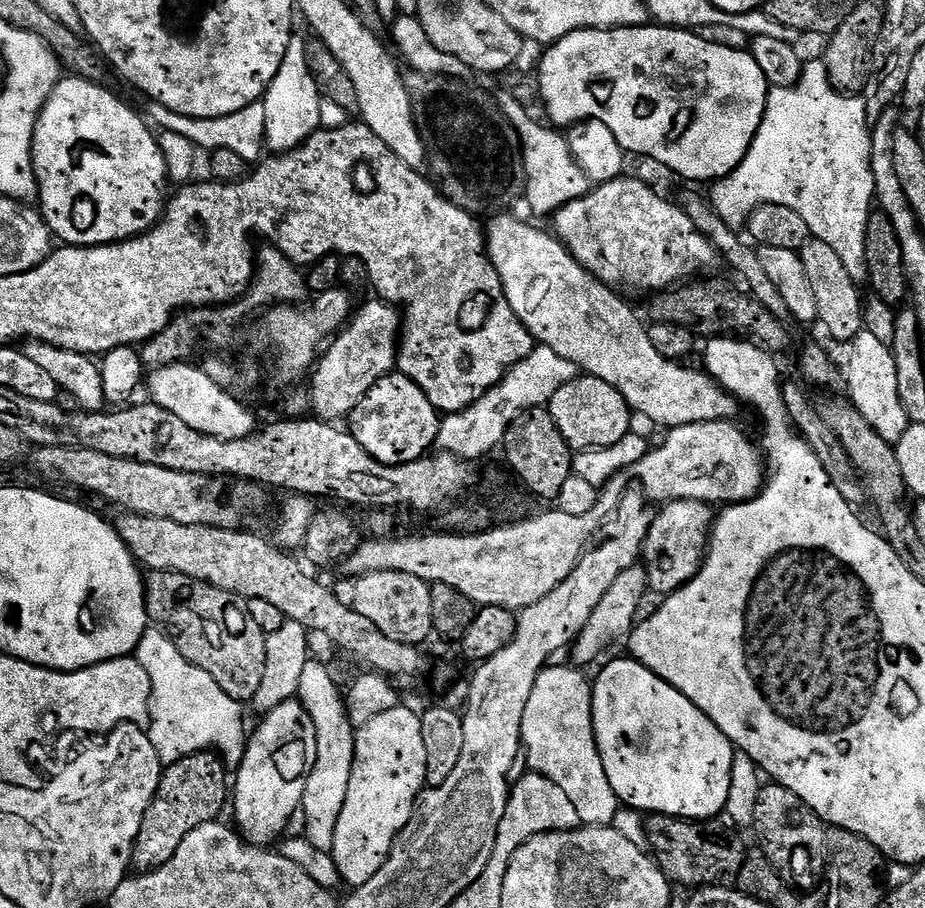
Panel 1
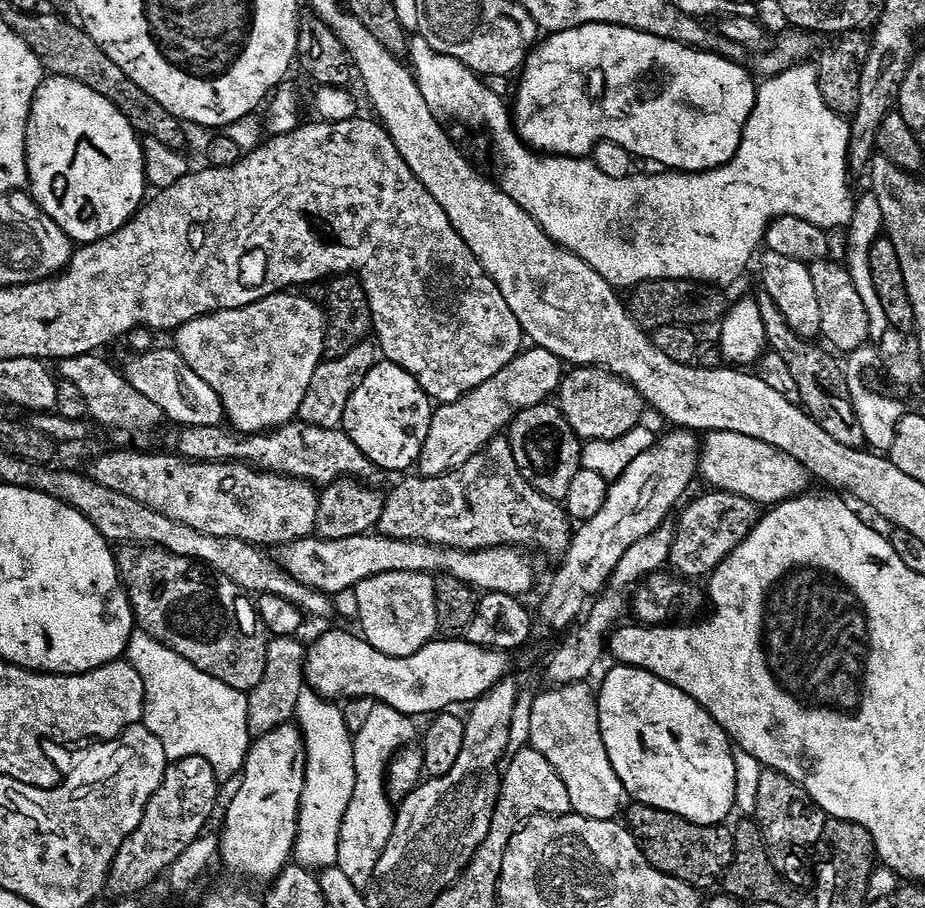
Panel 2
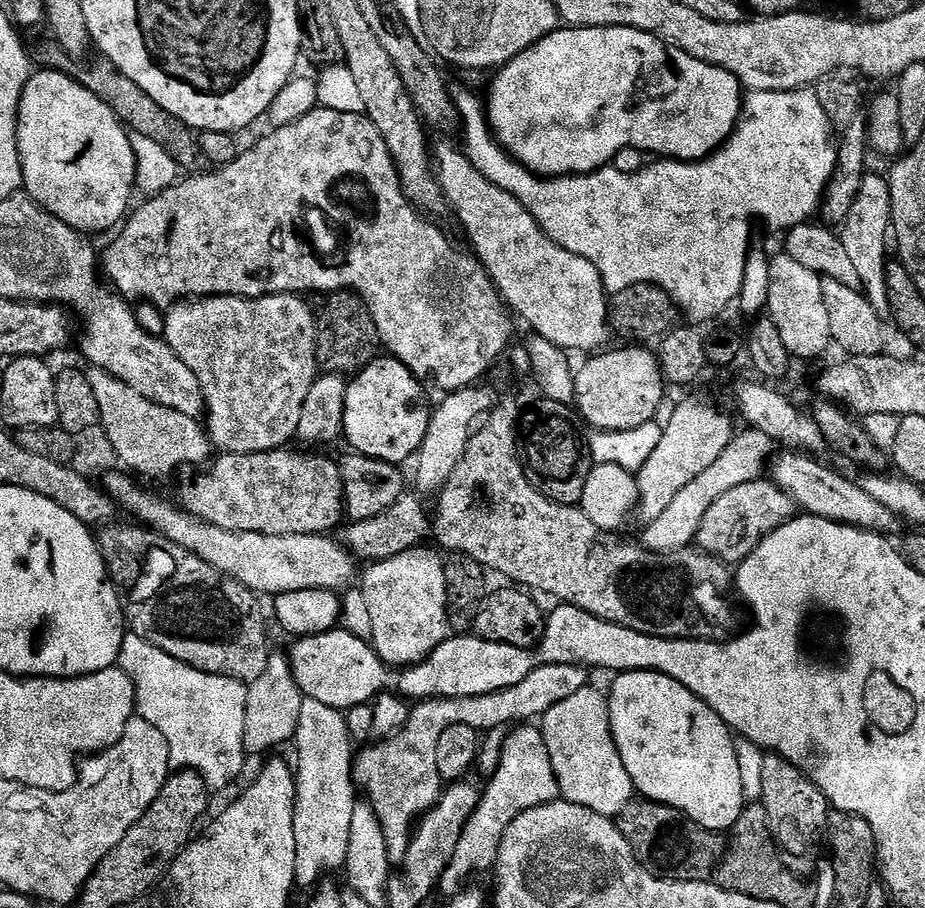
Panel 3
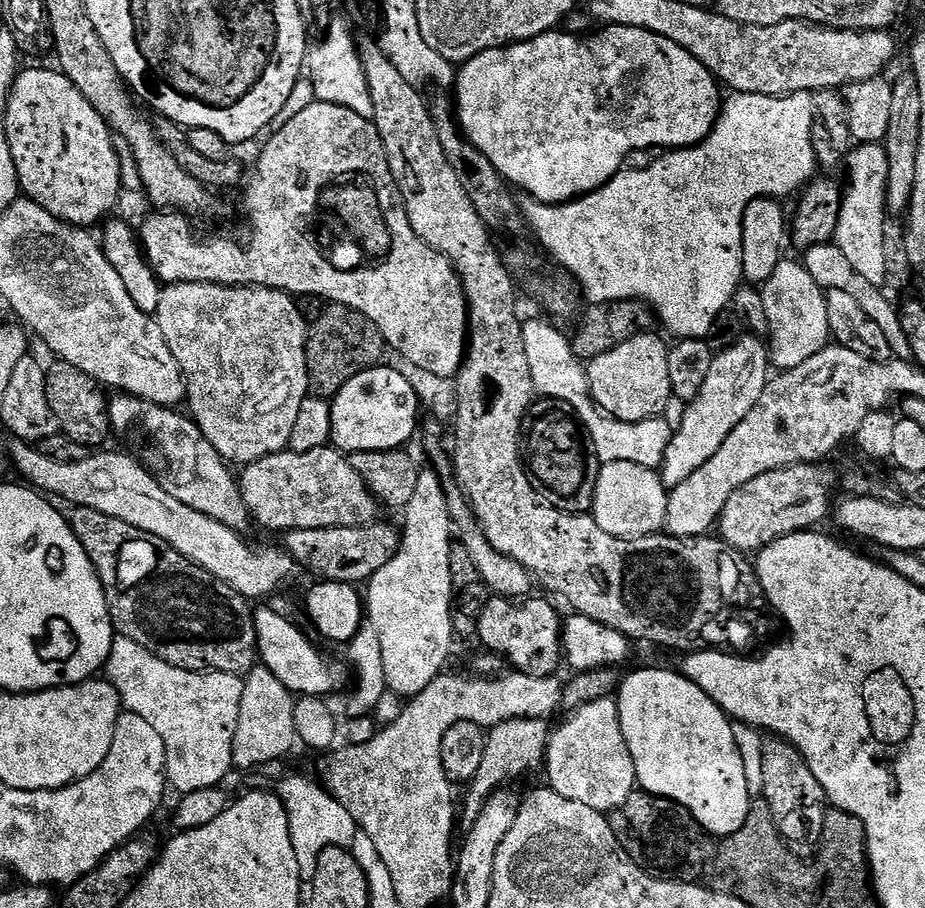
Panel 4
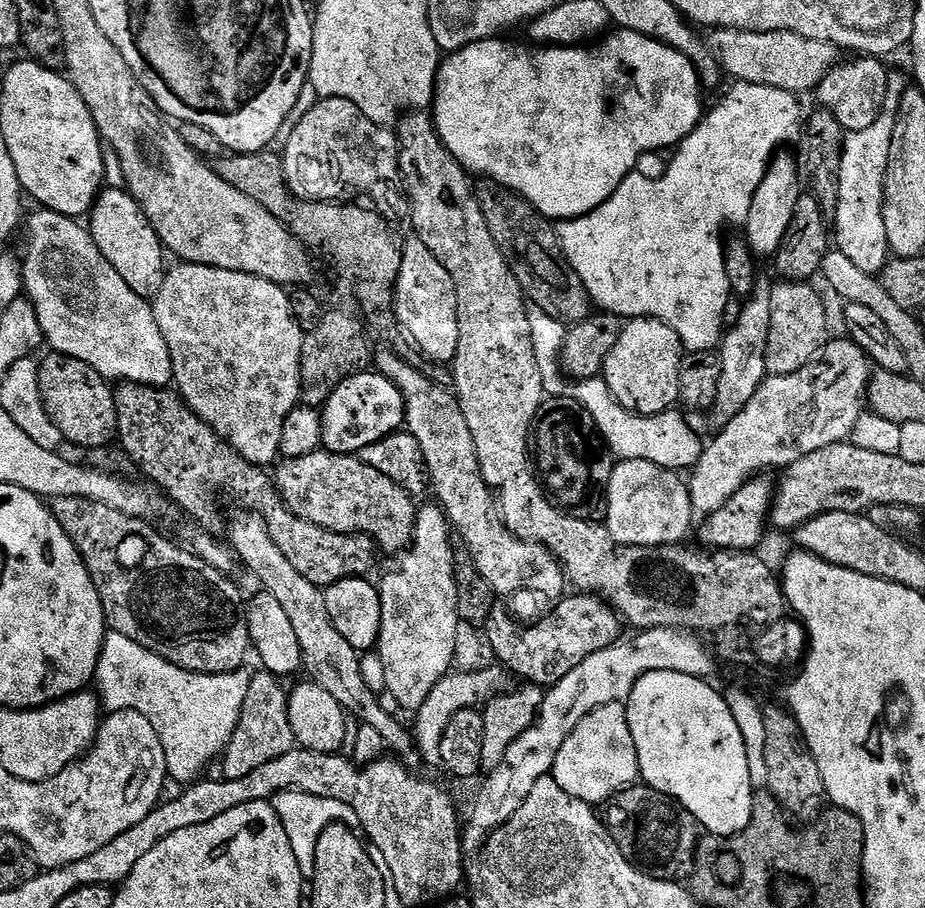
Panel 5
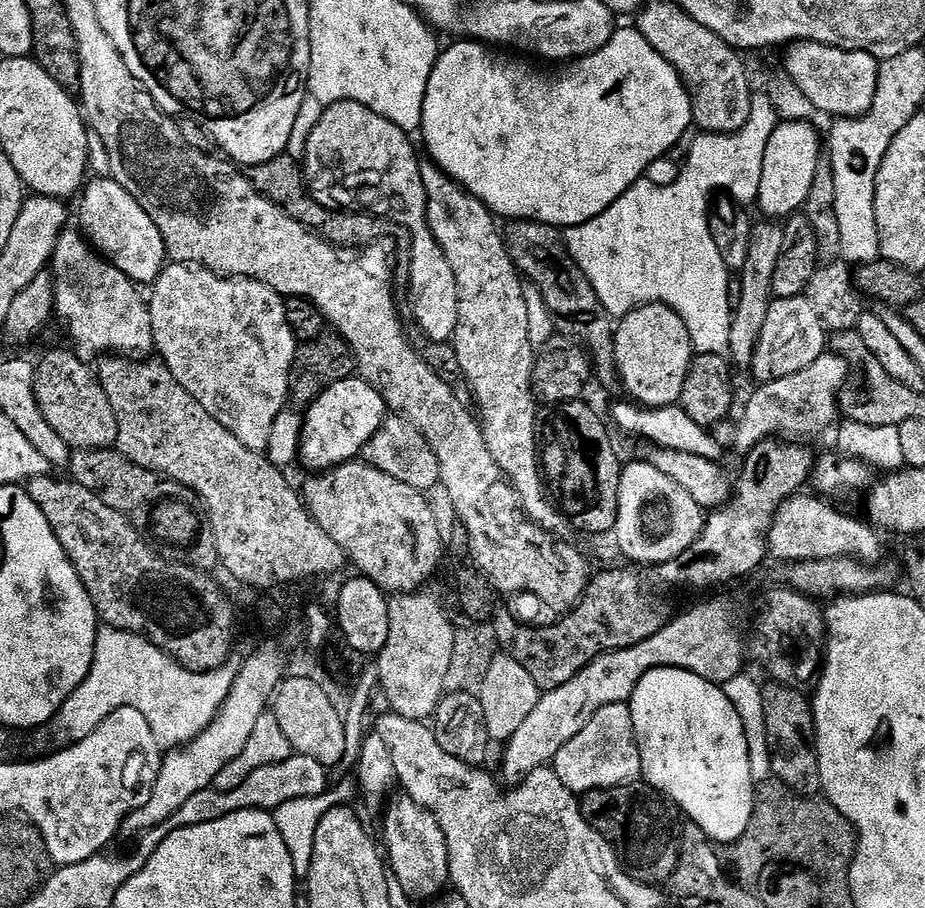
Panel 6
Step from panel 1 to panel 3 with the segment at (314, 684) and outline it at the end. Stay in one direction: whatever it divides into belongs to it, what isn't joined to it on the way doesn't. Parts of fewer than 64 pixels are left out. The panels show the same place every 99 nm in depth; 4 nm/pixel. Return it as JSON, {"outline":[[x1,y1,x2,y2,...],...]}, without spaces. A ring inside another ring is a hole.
{"outline":[[305,698,302,702,302,710,298,714,298,726,294,737,294,745,296,744,296,764,294,760,296,799,292,806,294,842,296,843,296,883,301,889,303,887,311,889,313,885,324,878,322,877,324,872,332,872,335,868,343,869,347,865,348,847,350,846,350,818,354,818,354,810,358,803,358,790,352,778,354,763,352,742,354,740,347,728,345,713,341,709,331,708,322,702,314,702]]}

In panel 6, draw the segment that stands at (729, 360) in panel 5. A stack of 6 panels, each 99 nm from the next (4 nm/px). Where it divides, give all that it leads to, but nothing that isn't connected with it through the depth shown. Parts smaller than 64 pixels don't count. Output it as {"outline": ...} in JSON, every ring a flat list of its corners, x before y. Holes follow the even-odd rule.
{"outline":[[776,222,760,223,757,223,752,229,746,266,742,266,742,270,738,273,742,282,742,299,738,309,732,313,730,346,728,347,728,356,733,365,751,365,754,350,758,346,758,338,762,334,762,326,766,326,766,314,774,299,772,294,774,270,778,270,778,258,782,255,782,234,784,230]]}

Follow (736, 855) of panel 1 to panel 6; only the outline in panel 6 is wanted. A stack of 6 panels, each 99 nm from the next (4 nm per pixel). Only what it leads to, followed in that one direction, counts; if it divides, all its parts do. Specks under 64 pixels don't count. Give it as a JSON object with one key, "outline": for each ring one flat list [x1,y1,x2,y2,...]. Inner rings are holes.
{"outline":[[630,783,583,793,579,801,586,822,616,849,620,863,629,876,640,884,667,885,680,865,682,834,686,823,680,809,667,796,655,788]]}

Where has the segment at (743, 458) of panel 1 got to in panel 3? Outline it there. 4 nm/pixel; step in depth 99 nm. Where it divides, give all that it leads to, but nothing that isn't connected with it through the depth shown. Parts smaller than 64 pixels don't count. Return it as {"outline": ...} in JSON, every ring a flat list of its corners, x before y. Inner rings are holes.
{"outline":[[784,450,780,457,777,455,771,461,770,479,777,484,782,491,796,503,801,513,826,518,839,524,849,524,855,528,864,528,867,532,879,532,881,534,892,534,898,525,898,517,882,502,874,502,866,490,855,479,847,480,840,472,819,464,817,457,805,454,799,450]]}

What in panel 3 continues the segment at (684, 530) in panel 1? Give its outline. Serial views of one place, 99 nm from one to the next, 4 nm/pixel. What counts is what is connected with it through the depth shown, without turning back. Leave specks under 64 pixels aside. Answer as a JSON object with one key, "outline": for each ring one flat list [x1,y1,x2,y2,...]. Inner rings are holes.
{"outline":[[771,479,751,480,742,486,734,486,734,490,726,490,726,494,722,494,722,498,718,498,718,502,714,502,714,506,706,510,706,518,702,518,700,529,696,532,695,543,699,551,715,556,716,559,723,560,729,566,736,566,741,560,746,559,771,532,778,530,778,526,792,519,797,512,796,503,777,484,772,483]]}

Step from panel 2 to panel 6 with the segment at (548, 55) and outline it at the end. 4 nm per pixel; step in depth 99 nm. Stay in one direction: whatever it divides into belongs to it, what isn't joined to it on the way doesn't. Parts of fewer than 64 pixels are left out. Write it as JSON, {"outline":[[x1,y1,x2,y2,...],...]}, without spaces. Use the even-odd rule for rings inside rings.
{"outline":[[617,27,610,42,606,42,602,50,565,63,557,67,560,68,557,72,539,72,534,65,527,64,532,63,527,59,493,50,489,45,467,38,460,38,452,43,456,44,450,45,445,52,443,49,436,57,436,65,426,86,426,102,422,106,419,131,424,132,424,144,432,155,429,156,431,163,437,164,451,180,458,181,461,188,465,188,470,195,482,201,492,211,493,216,505,216,505,221,533,220,561,230,573,228,582,222,590,222,590,218,598,218,598,214,602,214,602,210,622,198,626,190,633,188,639,180,645,179,645,172,650,164,655,159,667,157,672,152,671,148,687,134,688,127,693,127,692,103,678,70,674,70,674,66,670,66,670,62,666,62,666,58,662,58,662,54,658,54,658,50,654,50,654,46,650,46,650,42,646,42,646,38,642,38,642,34,636,31,635,27]]}

